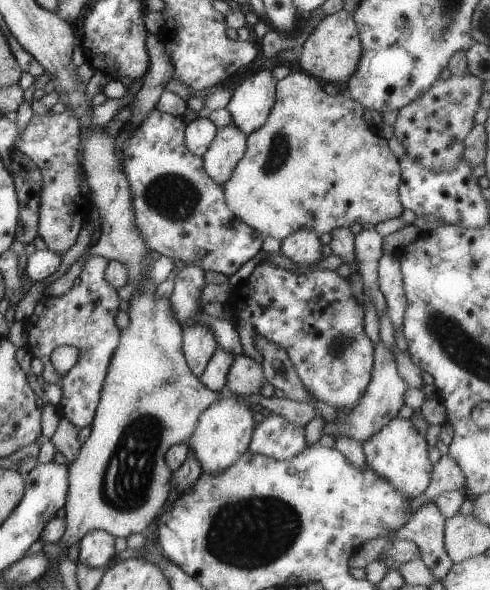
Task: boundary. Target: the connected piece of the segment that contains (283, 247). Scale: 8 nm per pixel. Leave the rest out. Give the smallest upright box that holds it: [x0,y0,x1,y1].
[280,228,322,264]

